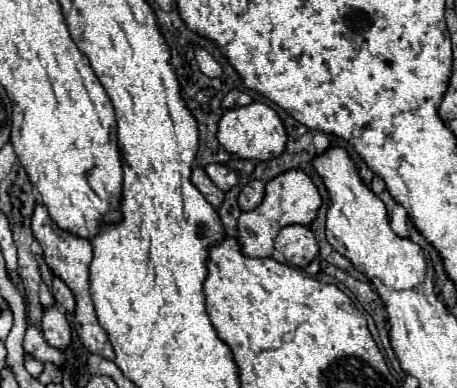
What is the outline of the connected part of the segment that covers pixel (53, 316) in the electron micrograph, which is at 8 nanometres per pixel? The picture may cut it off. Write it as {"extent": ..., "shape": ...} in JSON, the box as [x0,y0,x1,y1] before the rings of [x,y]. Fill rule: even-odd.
{"extent":[41,308,71,350],"shape":[[[45,308],[43,310],[43,322],[41,330],[45,340],[59,350],[65,350],[71,342],[71,328],[67,324],[65,314],[59,308]]]}

